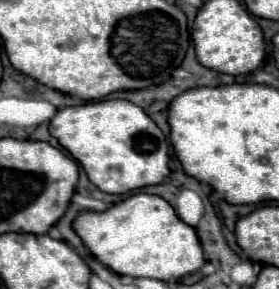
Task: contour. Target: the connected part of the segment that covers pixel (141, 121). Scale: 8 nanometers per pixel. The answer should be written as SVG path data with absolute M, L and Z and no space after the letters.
M102 100L60 108L50 120L50 134L78 160L90 182L108 194L160 184L168 176L168 144L146 112L128 100Z

